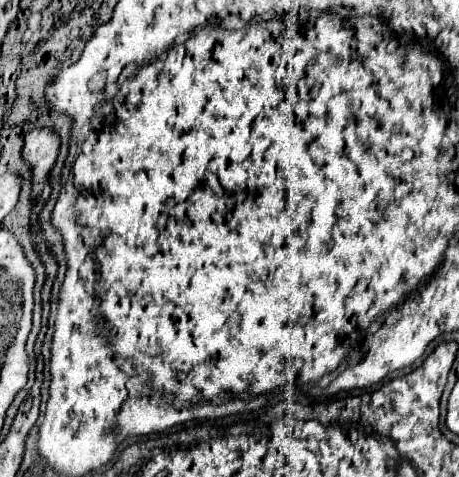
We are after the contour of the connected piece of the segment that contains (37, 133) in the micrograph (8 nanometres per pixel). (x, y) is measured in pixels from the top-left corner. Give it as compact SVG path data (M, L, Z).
M31 130L25 134L25 144L21 150L23 160L29 164L31 168L31 198L39 198L43 188L45 188L45 180L47 180L47 172L53 166L55 158L57 158L57 150L59 150L59 138L49 132L49 130Z

